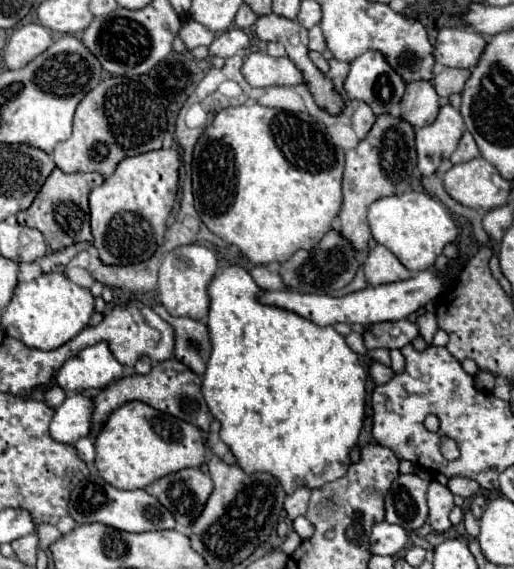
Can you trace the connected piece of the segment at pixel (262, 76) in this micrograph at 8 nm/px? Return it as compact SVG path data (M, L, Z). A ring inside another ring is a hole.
M251 52L243 64L243 76L251 86L293 86L303 82L303 72L287 58L273 58L265 52Z

